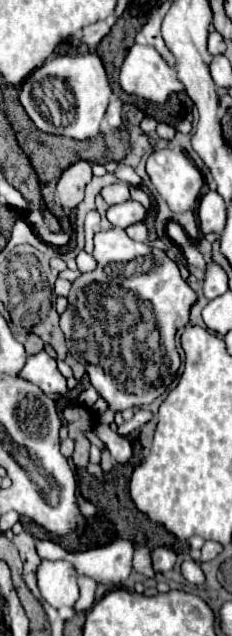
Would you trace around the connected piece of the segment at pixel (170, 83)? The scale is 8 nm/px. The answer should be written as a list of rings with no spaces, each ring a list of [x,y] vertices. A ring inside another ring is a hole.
[[[145,25],[136,34],[135,43],[125,61],[123,61],[123,67],[119,71],[119,85],[125,93],[129,95],[135,95],[135,97],[141,97],[145,99],[147,103],[157,103],[157,105],[163,105],[171,93],[179,93],[183,91],[183,83],[177,79],[177,73],[175,73],[175,63],[173,65],[167,65],[161,55],[157,53],[157,49],[153,45],[147,43],[145,35],[143,35],[143,29]]]

